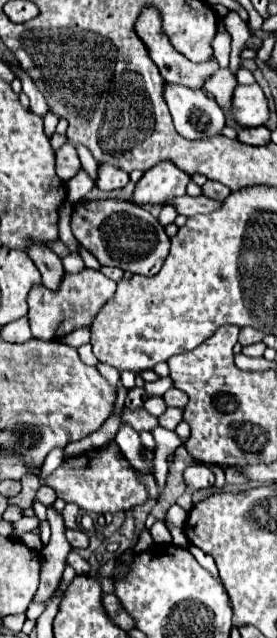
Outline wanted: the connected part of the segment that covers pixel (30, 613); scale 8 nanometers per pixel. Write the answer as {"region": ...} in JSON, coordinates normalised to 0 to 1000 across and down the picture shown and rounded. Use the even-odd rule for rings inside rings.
{"region":[[[217,917],[206,920],[206,923],[191,928],[191,933],[181,936],[177,940],[155,945],[108,945],[97,958],[94,966],[101,972],[130,973],[137,967],[152,962],[152,959],[162,956],[170,948],[195,939],[202,933],[217,929]]]}

